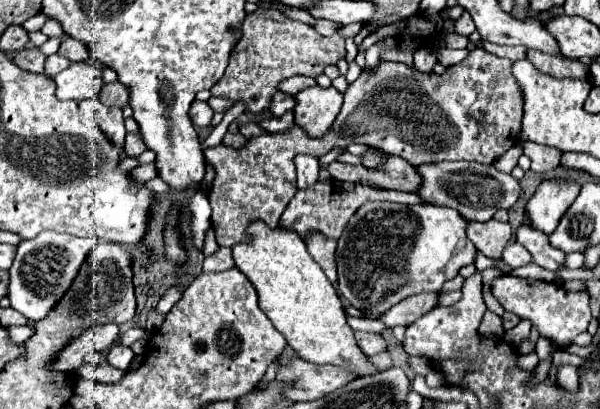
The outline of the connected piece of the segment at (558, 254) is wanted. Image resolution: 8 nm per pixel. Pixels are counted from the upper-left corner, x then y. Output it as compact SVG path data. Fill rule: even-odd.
M520 225L516 231L516 241L530 251L530 255L534 257L534 263L538 263L540 267L550 271L562 269L564 253L550 245L546 233L540 233L530 225Z

